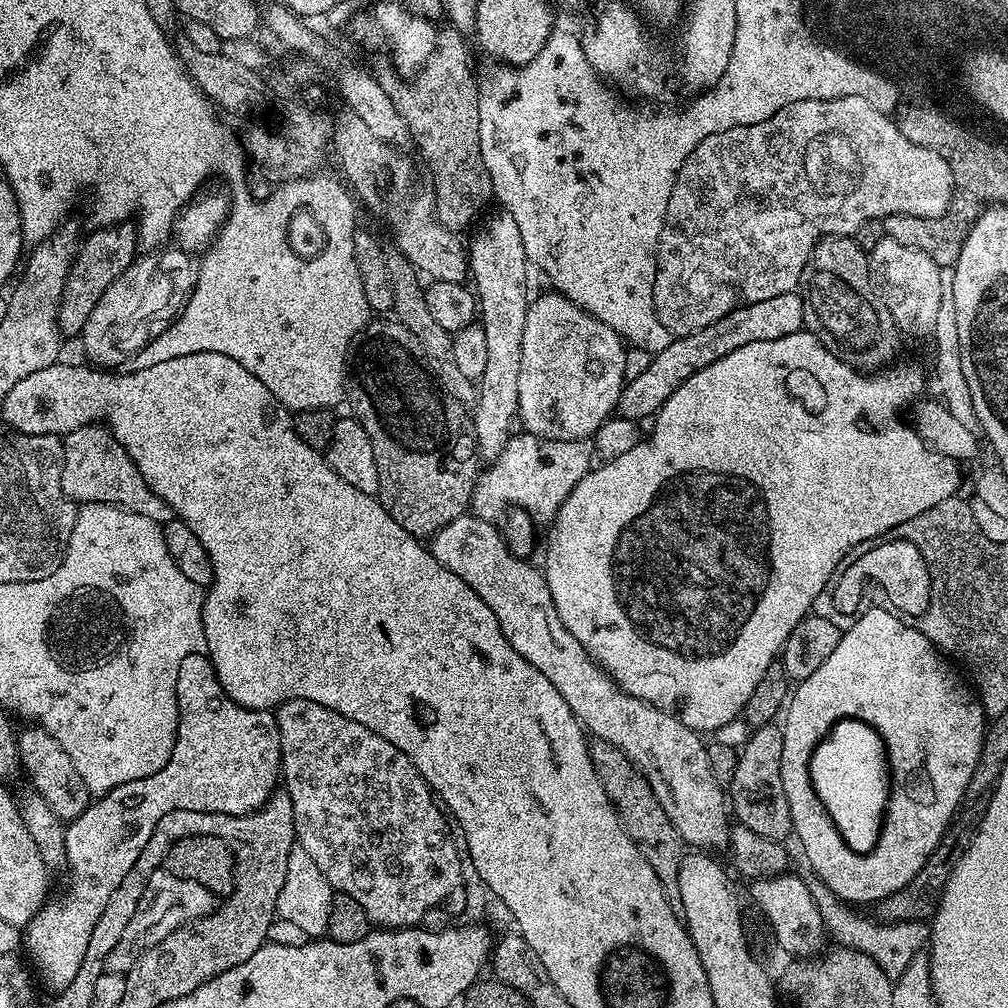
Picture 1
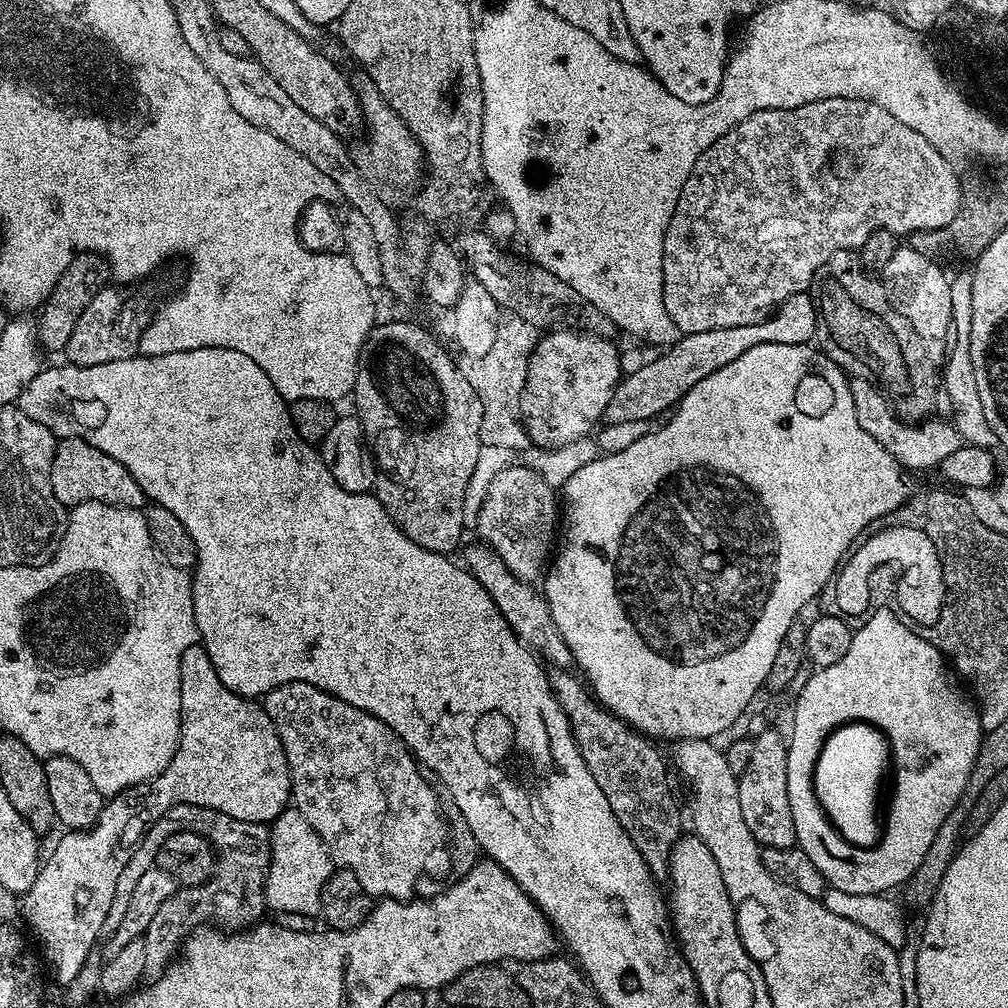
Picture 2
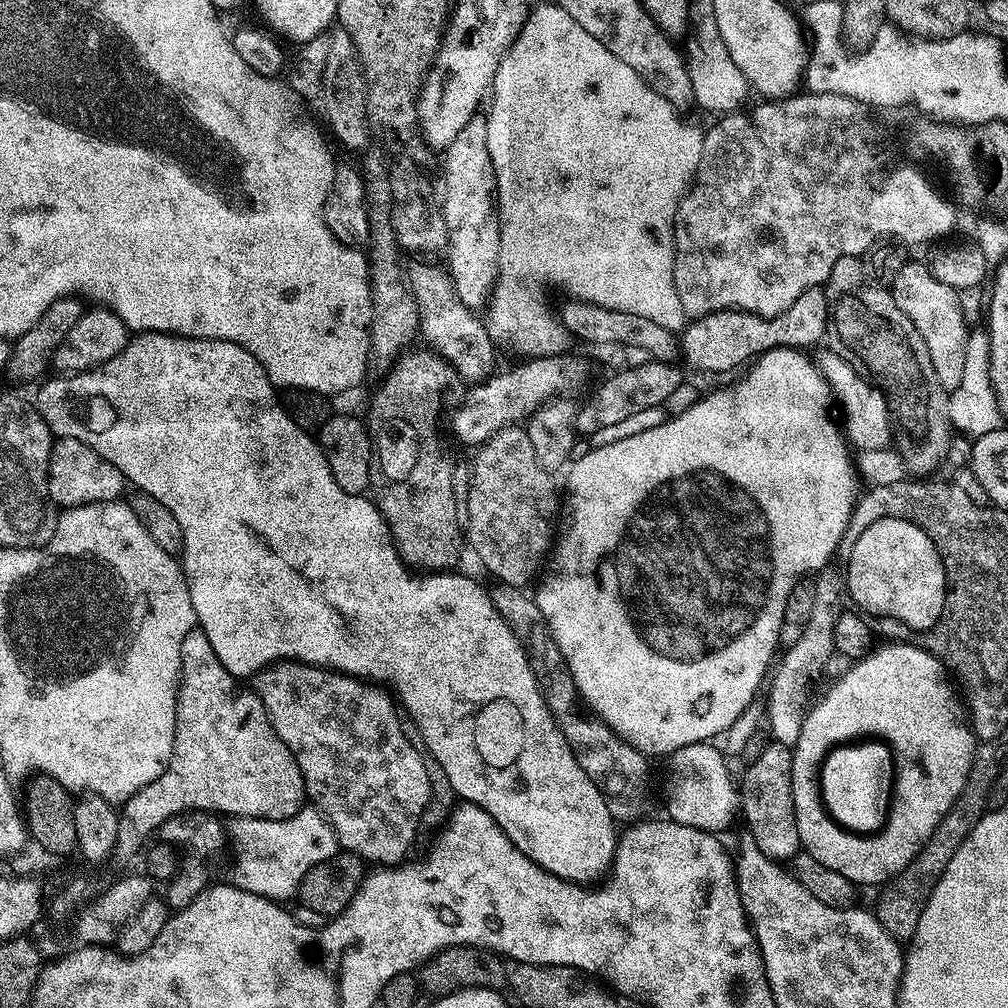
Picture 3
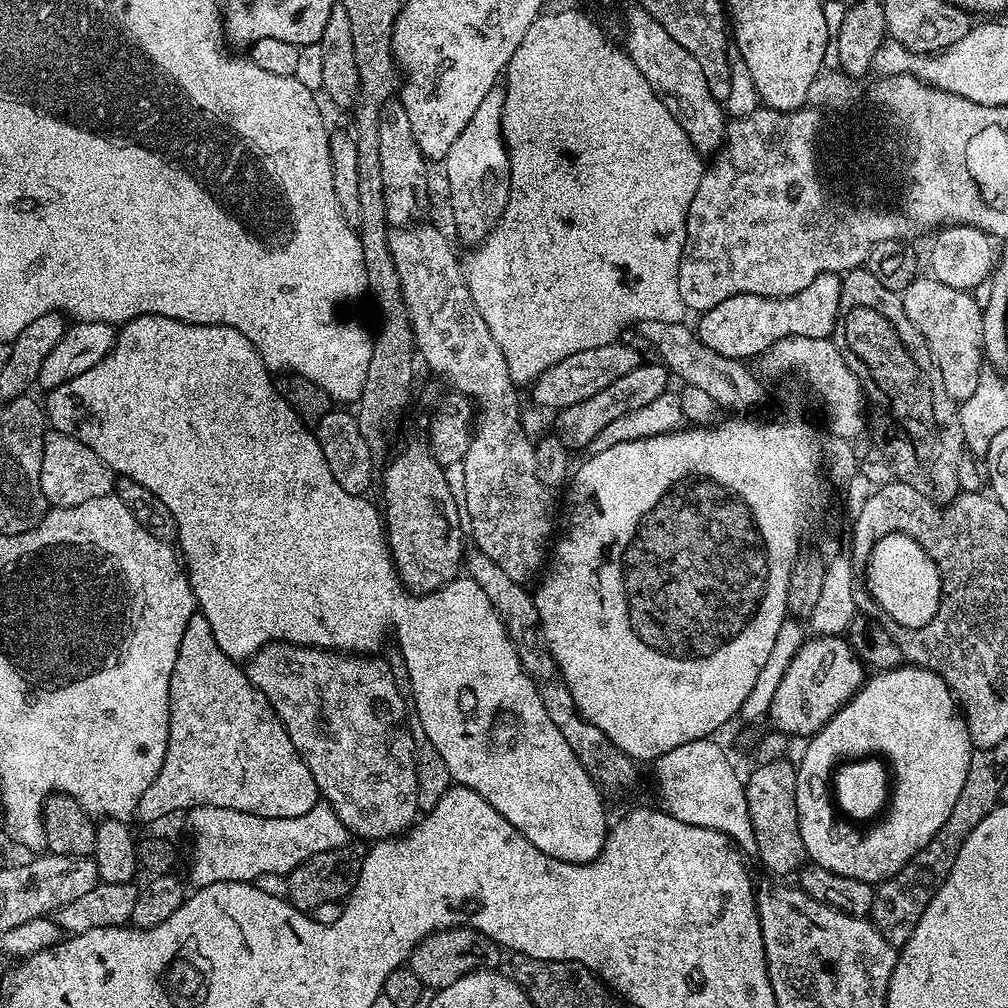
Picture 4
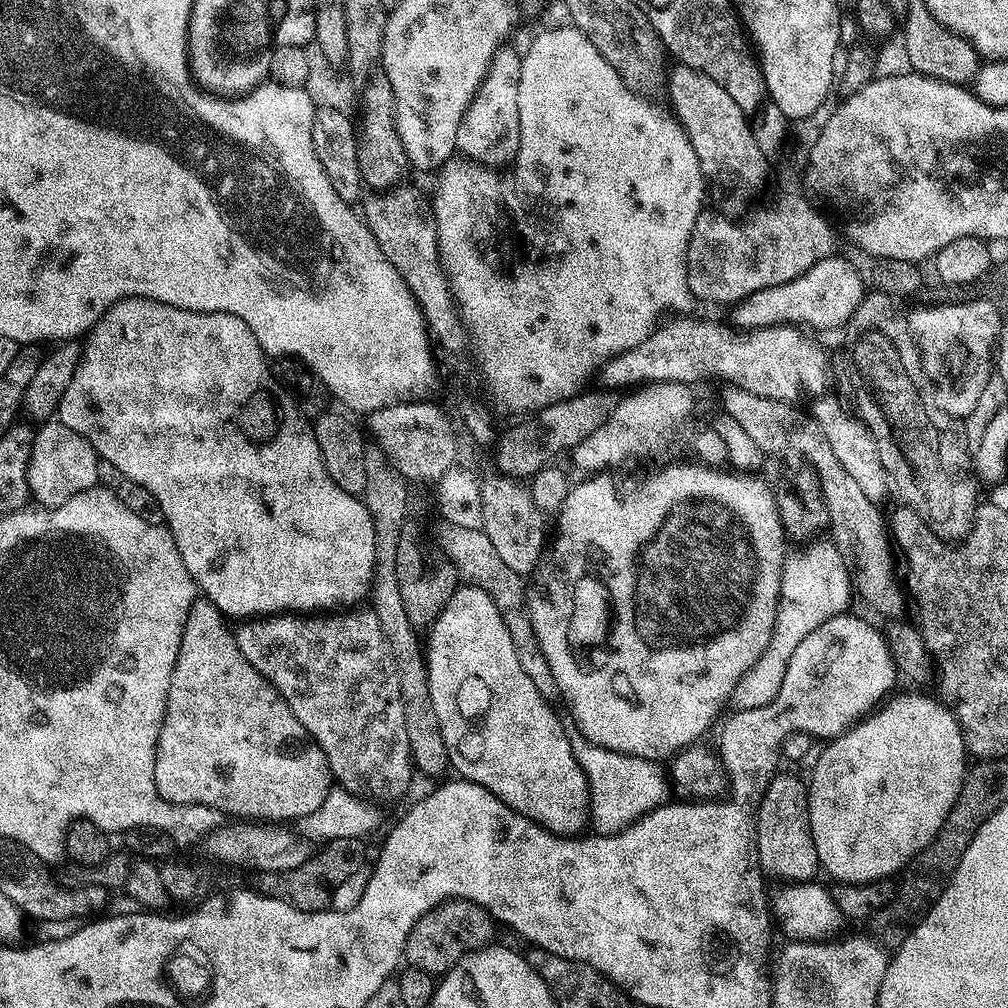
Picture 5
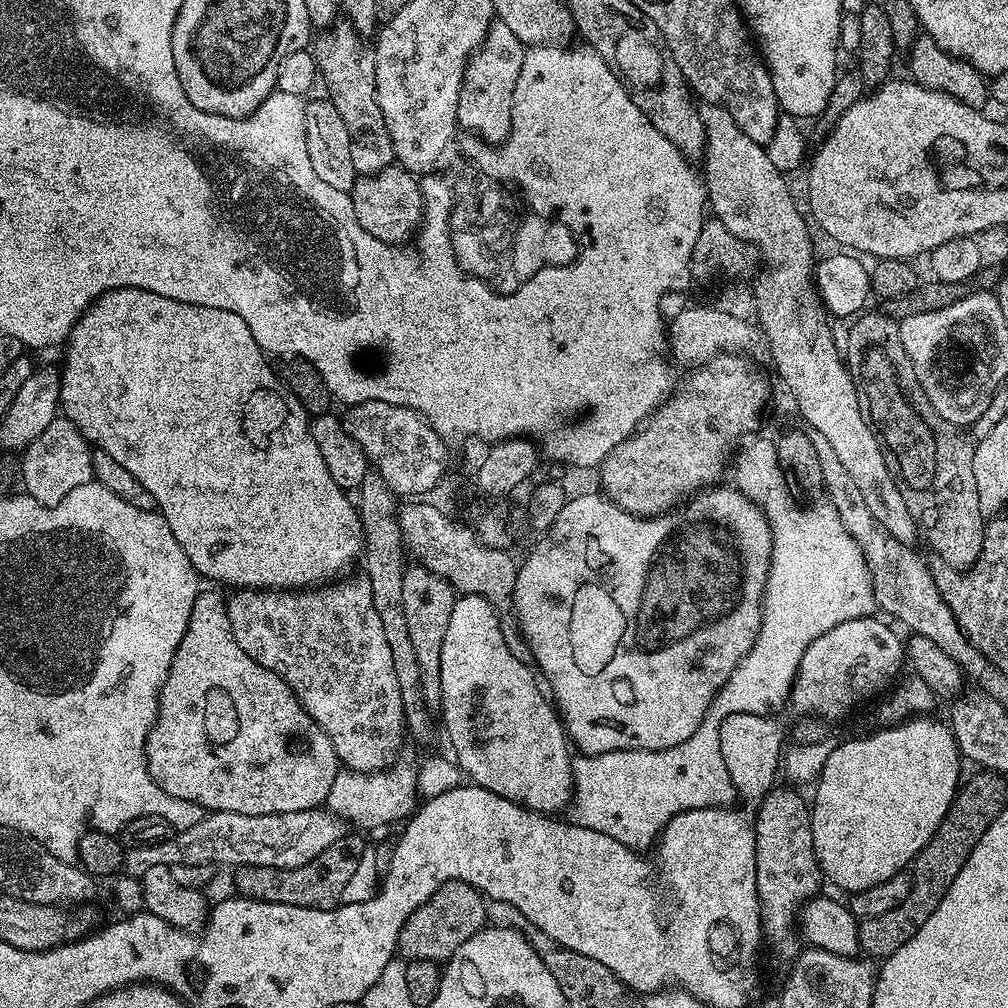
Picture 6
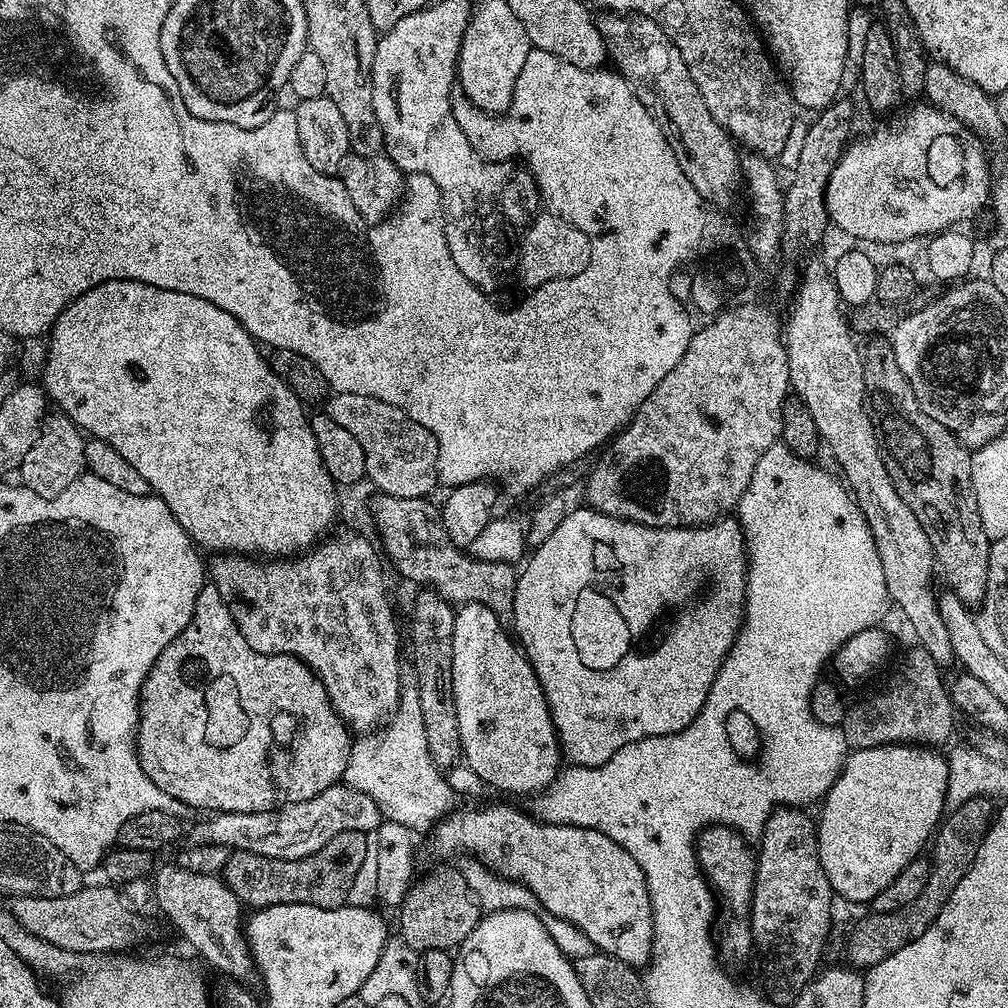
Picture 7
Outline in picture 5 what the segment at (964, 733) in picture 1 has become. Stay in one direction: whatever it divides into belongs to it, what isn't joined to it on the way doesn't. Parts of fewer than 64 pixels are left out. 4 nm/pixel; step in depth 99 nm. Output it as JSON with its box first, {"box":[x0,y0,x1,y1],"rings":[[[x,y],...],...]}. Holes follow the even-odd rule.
{"box":[807,692,966,884],"rings":[[[904,692],[901,696],[893,695],[885,699],[871,714],[864,716],[848,731],[841,733],[835,739],[829,739],[816,765],[812,768],[812,777],[807,777],[808,785],[808,817],[810,818],[810,830],[814,838],[814,850],[818,850],[820,867],[826,873],[833,876],[832,880],[845,884],[864,884],[876,881],[887,881],[890,876],[903,873],[909,867],[912,859],[928,845],[935,836],[944,831],[944,823],[958,798],[958,794],[964,785],[966,749],[964,747],[964,732],[960,723],[956,721],[955,714],[947,704],[941,702],[935,695],[923,696],[920,692]]]}

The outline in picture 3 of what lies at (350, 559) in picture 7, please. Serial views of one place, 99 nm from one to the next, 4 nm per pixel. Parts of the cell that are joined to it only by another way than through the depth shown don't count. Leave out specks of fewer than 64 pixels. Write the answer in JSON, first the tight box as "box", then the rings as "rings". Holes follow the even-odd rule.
{"box":[254,661,432,866],"rings":[[[295,661],[277,662],[257,672],[254,691],[266,706],[278,738],[286,742],[298,762],[307,803],[324,815],[334,830],[337,845],[372,866],[399,865],[411,850],[416,832],[421,831],[420,815],[426,810],[432,787],[421,749],[408,741],[400,725],[397,701],[373,683]]]}

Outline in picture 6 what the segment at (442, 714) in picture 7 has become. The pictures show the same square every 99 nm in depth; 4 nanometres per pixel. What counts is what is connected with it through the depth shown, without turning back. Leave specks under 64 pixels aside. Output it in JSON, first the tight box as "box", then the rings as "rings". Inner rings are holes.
{"box":[402,562,458,708],"rings":[[[412,562],[404,569],[402,578],[402,606],[406,613],[406,626],[410,626],[410,642],[414,645],[414,658],[418,658],[418,670],[422,670],[422,694],[429,708],[440,707],[440,659],[446,638],[446,626],[450,626],[450,614],[458,599],[455,588],[438,574]]]}

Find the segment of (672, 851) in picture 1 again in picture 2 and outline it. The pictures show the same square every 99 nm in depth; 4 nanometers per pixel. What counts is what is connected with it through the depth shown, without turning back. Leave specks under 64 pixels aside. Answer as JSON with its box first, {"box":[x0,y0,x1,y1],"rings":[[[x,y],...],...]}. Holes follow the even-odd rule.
{"box":[548,667,682,882],"rings":[[[553,667],[548,672],[548,681],[558,706],[562,706],[566,714],[574,742],[590,774],[594,774],[594,782],[602,786],[602,794],[606,794],[606,802],[610,802],[610,810],[614,810],[614,818],[618,818],[622,830],[626,830],[630,842],[634,842],[634,846],[642,854],[653,877],[660,882],[667,881],[668,859],[673,846],[680,840],[682,829],[680,829],[680,808],[676,805],[671,790],[668,789],[668,772],[664,769],[664,760],[660,757],[659,750],[655,748],[657,745],[649,737],[637,732],[617,716],[613,716],[592,696],[585,683],[578,676],[576,678],[570,673],[571,671]]]}

